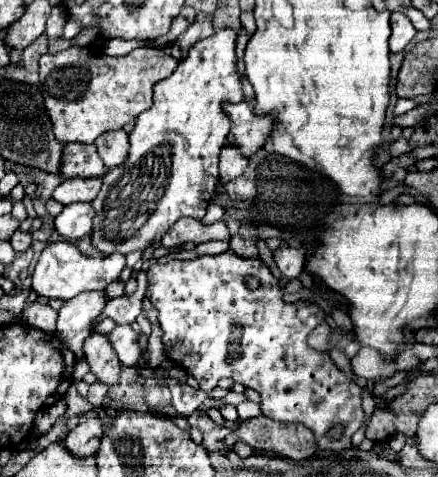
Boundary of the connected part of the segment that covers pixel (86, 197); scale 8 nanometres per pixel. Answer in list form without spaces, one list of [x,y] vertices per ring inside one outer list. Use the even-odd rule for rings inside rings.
[[[102,176],[100,178],[66,178],[62,184],[54,190],[54,200],[66,204],[74,202],[92,202],[96,194],[102,188]]]

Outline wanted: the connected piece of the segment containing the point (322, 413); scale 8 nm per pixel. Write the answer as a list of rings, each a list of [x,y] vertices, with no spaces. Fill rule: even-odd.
[[[228,250],[228,252],[224,252],[224,254],[218,254],[218,256],[198,256],[198,258],[194,258],[194,260],[166,260],[166,262],[156,262],[156,264],[152,264],[150,268],[148,268],[148,282],[150,282],[150,286],[148,286],[148,292],[146,292],[146,296],[150,298],[150,302],[156,306],[156,310],[158,310],[158,322],[160,322],[160,328],[162,328],[162,332],[164,332],[164,336],[162,336],[162,342],[164,342],[164,348],[166,348],[166,354],[168,354],[168,358],[170,360],[174,360],[178,366],[184,366],[186,368],[186,372],[192,372],[192,376],[198,380],[198,384],[200,384],[200,388],[202,390],[206,390],[206,392],[210,392],[212,388],[216,388],[216,384],[218,384],[218,378],[232,378],[234,382],[238,382],[238,384],[242,384],[242,386],[246,386],[246,388],[252,388],[252,390],[256,390],[260,396],[262,396],[262,400],[260,400],[260,408],[262,408],[262,414],[266,414],[268,418],[272,418],[272,420],[276,420],[276,422],[300,422],[300,424],[304,424],[306,428],[310,428],[312,432],[314,432],[314,438],[316,438],[316,446],[318,446],[318,450],[320,452],[324,452],[324,450],[332,450],[332,452],[340,452],[340,450],[348,450],[348,448],[352,448],[352,434],[360,428],[360,424],[362,424],[362,420],[364,420],[364,410],[362,410],[362,402],[360,402],[360,386],[356,386],[342,370],[338,370],[336,368],[336,364],[332,362],[332,358],[328,356],[328,354],[324,354],[324,352],[318,352],[318,350],[314,350],[314,348],[310,348],[308,346],[308,334],[324,320],[324,310],[320,308],[320,306],[316,306],[316,304],[312,304],[312,302],[304,302],[304,300],[298,300],[298,302],[284,302],[284,286],[280,284],[280,280],[270,272],[270,268],[262,262],[262,260],[244,260],[244,258],[240,258],[240,256],[236,256],[232,250]],[[250,276],[254,276],[254,278],[258,278],[260,280],[260,286],[256,288],[256,290],[250,290],[248,286],[246,286],[246,278],[250,278]],[[336,424],[344,424],[344,436],[342,436],[342,440],[340,442],[328,442],[328,438],[326,438],[326,432],[332,428],[332,426],[336,426]]]

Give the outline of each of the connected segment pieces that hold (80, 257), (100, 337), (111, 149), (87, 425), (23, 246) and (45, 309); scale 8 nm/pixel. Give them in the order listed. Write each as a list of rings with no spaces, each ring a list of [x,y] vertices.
[[[50,242],[42,250],[38,264],[32,274],[32,288],[46,298],[60,298],[70,300],[78,292],[106,288],[114,280],[118,280],[122,268],[126,266],[124,254],[110,254],[110,256],[86,256],[82,254],[72,242]]]
[[[90,334],[82,346],[84,356],[90,364],[92,374],[98,376],[100,382],[106,386],[116,386],[120,380],[122,364],[118,360],[118,354],[112,348],[112,342],[108,340],[108,334]]]
[[[124,130],[106,132],[106,134],[98,136],[98,140],[94,144],[108,170],[124,164],[124,160],[128,158],[128,134]]]
[[[86,418],[68,432],[64,446],[80,458],[90,456],[100,448],[102,434],[104,434],[104,424],[100,422],[100,418]]]
[[[16,230],[16,232],[12,234],[12,238],[10,238],[10,244],[12,244],[12,248],[14,248],[16,252],[24,252],[24,250],[28,250],[28,248],[32,246],[32,236],[30,236],[28,232]]]
[[[38,300],[24,304],[20,316],[26,320],[26,324],[40,328],[44,332],[56,332],[56,318],[58,312],[54,308],[50,308],[48,304],[40,304]]]

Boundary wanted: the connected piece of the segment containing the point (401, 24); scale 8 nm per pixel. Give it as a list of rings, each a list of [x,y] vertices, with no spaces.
[[[392,12],[390,16],[390,26],[392,26],[392,36],[390,36],[390,50],[392,52],[400,52],[404,50],[410,40],[416,34],[416,28],[412,26],[412,22],[402,14],[402,12]]]

